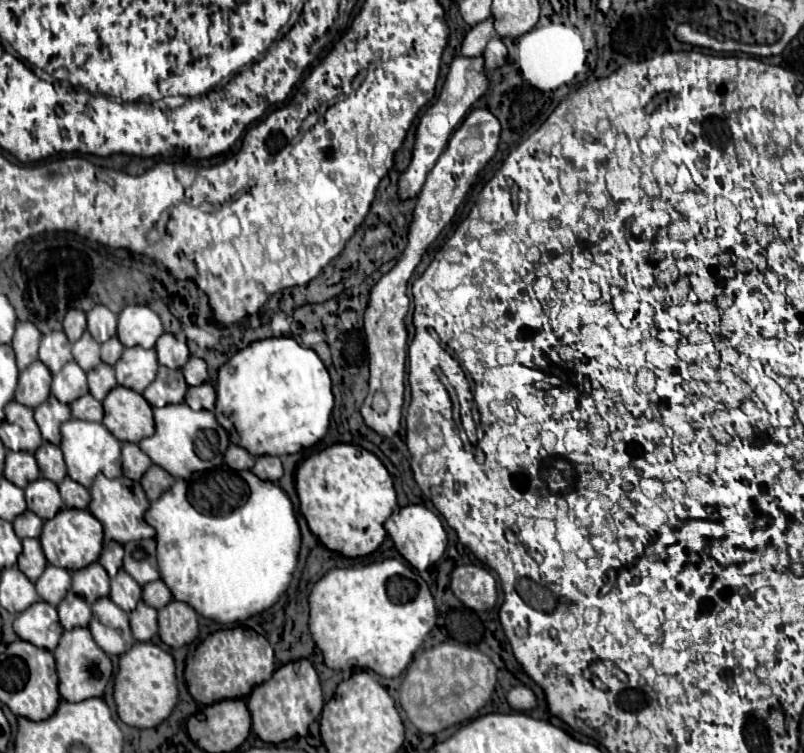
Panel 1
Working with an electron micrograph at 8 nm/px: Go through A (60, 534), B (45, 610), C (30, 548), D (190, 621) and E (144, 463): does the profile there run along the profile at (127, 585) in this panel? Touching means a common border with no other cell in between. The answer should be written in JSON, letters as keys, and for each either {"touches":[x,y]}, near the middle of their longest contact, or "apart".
{"A":"apart","B":"apart","C":"apart","D":"apart","E":"apart"}

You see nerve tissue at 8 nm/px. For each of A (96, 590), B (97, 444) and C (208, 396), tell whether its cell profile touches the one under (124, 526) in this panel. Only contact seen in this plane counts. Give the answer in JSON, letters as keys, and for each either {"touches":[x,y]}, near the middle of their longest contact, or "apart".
{"A":"apart","B":{"touches":[104,476]},"C":"apart"}

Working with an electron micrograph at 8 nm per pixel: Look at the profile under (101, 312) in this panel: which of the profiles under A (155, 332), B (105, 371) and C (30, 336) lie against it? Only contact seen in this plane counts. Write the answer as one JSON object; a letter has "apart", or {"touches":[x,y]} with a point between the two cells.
{"A":{"touches":[116,325]},"B":"apart","C":"apart"}

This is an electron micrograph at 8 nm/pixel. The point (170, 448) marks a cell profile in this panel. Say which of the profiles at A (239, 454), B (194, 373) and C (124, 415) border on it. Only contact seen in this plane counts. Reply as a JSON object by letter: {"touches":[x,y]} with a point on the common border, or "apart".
{"A":{"touches":[225,452]},"B":"apart","C":{"touches":[154,427]}}

